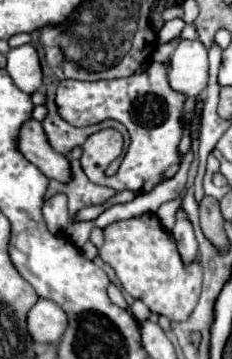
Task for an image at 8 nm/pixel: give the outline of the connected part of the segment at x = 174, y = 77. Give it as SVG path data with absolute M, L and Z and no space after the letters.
M180 41L170 57L168 71L170 87L186 95L184 105L184 137L178 151L184 155L190 149L190 117L194 111L196 97L206 89L208 83L208 53L202 41Z

